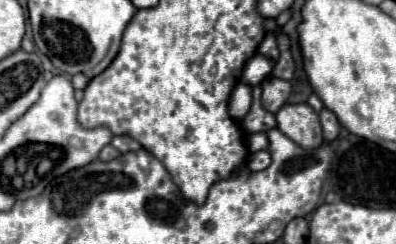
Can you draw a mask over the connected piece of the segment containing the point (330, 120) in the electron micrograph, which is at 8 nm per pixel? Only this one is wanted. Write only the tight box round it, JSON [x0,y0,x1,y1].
[319,109,341,141]

